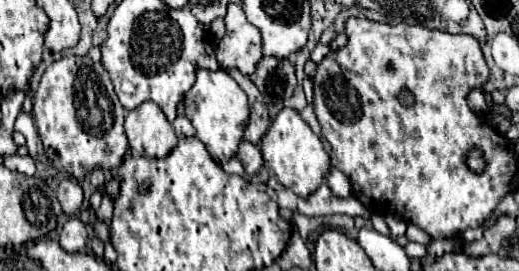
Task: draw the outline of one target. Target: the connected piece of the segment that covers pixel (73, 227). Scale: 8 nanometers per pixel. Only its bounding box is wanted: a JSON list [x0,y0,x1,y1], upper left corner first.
[59,218,87,252]

